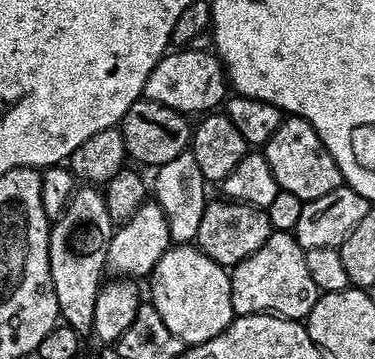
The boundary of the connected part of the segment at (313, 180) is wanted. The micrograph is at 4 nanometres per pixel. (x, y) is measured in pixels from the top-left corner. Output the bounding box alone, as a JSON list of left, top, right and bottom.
[264,115,343,202]

